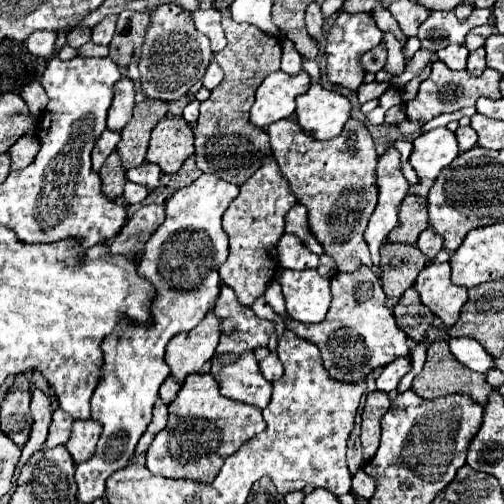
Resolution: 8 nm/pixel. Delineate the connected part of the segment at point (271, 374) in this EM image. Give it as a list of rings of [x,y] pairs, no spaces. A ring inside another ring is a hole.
[[[269,354],[265,360],[259,362],[259,368],[261,368],[263,376],[265,376],[269,382],[277,380],[277,378],[283,374],[283,364],[279,362],[277,356],[271,356],[271,354]]]

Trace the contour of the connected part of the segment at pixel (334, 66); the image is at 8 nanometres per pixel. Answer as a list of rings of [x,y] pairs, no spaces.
[[[341,12],[337,16],[337,20],[333,22],[329,34],[327,34],[327,74],[329,80],[333,84],[341,84],[349,90],[357,90],[363,82],[363,68],[359,66],[359,56],[365,54],[367,50],[375,48],[381,42],[383,32],[375,26],[373,14],[371,12],[357,12],[357,14],[349,14],[349,12]]]

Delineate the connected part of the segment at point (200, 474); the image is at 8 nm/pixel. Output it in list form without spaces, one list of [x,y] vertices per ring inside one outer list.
[[[189,374],[177,398],[169,404],[167,426],[155,436],[147,450],[147,468],[151,474],[211,484],[225,458],[239,450],[245,440],[263,430],[265,420],[261,410],[219,394],[219,384],[211,374]]]

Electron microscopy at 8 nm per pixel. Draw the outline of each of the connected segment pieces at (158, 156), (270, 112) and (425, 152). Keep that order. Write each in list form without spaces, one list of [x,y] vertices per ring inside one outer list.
[[[163,118],[151,132],[147,160],[161,166],[165,174],[173,174],[193,154],[191,124],[181,118]]]
[[[279,70],[267,76],[257,88],[249,122],[261,130],[267,130],[273,122],[289,118],[295,112],[295,96],[305,94],[309,84],[311,80],[307,72],[289,76]]]
[[[433,128],[413,140],[413,152],[409,156],[409,162],[421,180],[435,180],[457,154],[459,148],[455,134],[447,128]]]

